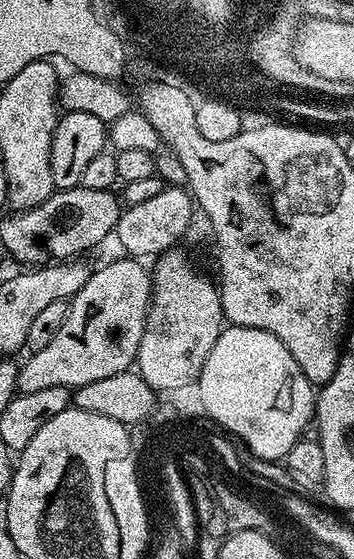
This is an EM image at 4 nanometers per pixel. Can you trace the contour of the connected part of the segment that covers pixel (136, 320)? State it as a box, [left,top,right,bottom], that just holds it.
[19,258,151,392]

